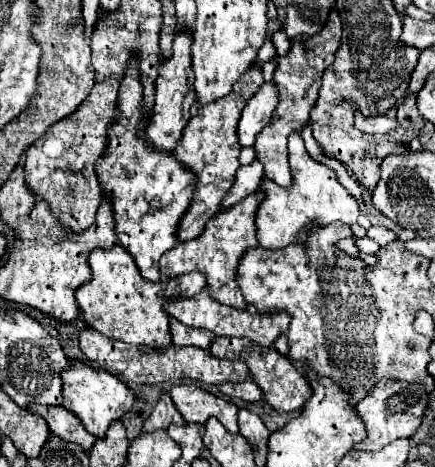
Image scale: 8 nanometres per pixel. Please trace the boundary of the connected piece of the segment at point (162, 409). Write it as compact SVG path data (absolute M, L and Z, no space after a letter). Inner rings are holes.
M165 392L161 396L161 400L157 402L157 406L153 408L151 416L145 420L145 432L155 432L155 430L167 430L171 424L177 424L177 426L183 426L185 420L181 418L181 414L177 412L177 408L173 406L169 394Z

